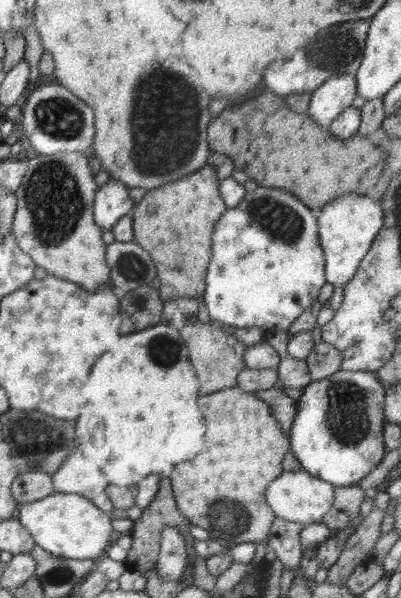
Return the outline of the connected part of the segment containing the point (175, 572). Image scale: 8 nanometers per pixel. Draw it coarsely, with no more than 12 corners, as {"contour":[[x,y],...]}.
{"contour":[[166,526],[156,567],[161,580],[175,582],[186,570],[185,539]]}

